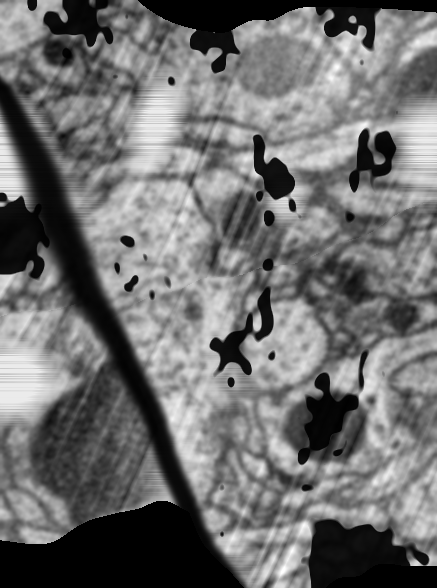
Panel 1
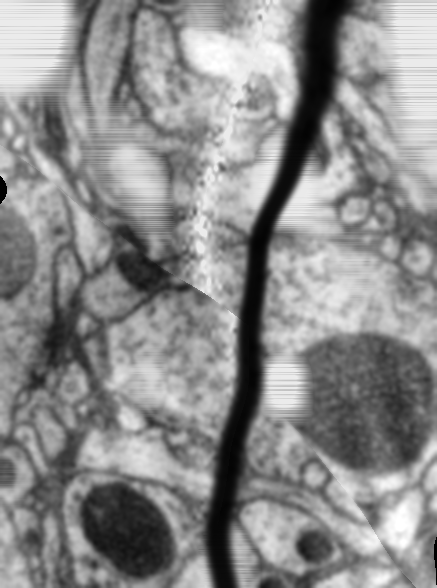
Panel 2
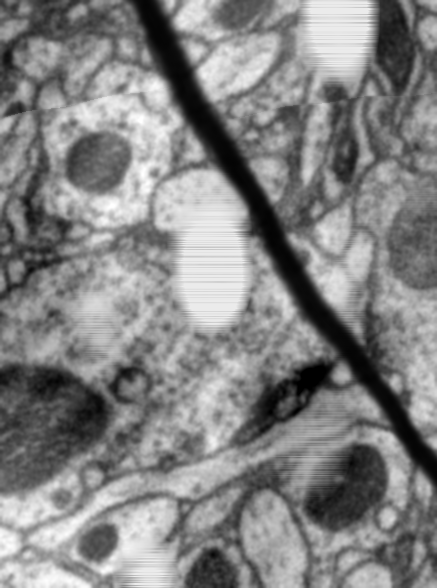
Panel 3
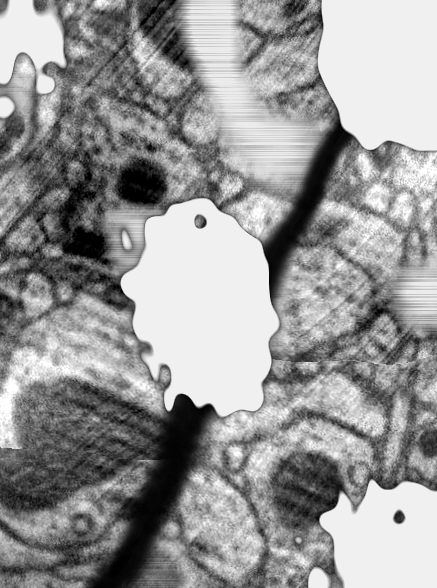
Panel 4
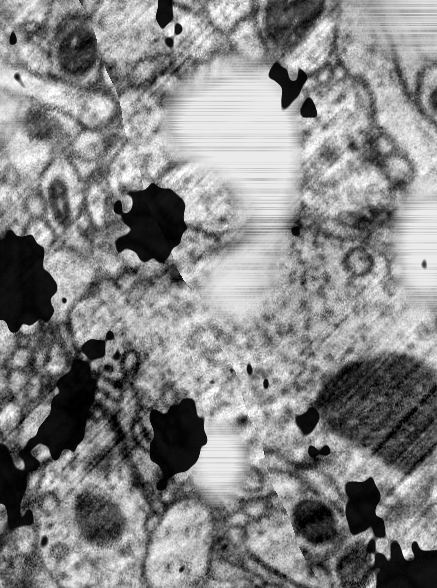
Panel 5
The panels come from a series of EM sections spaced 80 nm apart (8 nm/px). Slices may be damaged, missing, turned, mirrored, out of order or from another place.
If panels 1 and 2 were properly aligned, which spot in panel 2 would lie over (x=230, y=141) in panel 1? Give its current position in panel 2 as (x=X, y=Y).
(x=74, y=285)

